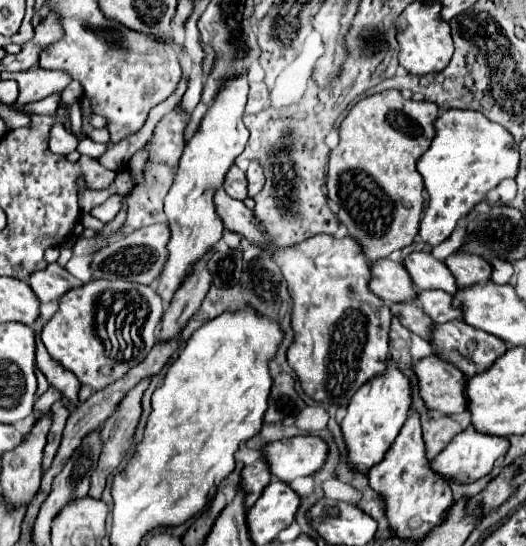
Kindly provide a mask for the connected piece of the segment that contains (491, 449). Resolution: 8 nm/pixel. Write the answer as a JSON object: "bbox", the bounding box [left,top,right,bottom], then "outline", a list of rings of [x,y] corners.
{"bbox":[431,426,509,482],"outline":[[[467,426],[465,430],[461,430],[449,442],[449,446],[435,460],[431,460],[431,466],[433,466],[435,472],[443,474],[449,480],[457,478],[459,482],[475,482],[477,478],[489,474],[495,460],[505,456],[507,450],[509,450],[509,440],[507,438],[495,438],[495,436],[489,436],[489,434],[479,434],[479,432],[471,430],[471,426]]]}

